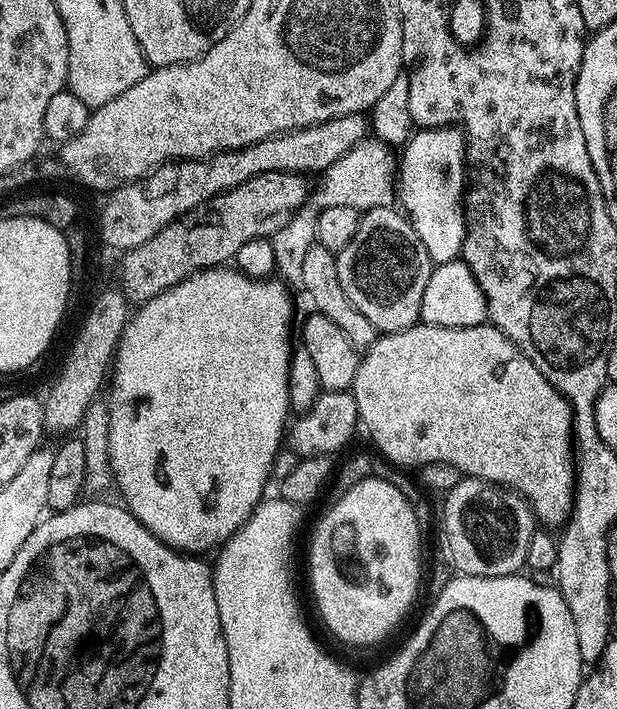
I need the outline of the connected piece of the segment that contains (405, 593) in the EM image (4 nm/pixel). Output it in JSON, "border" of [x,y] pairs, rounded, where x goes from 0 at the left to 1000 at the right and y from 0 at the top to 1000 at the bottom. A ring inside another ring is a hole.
{"border":[[[595,671],[580,685],[561,691],[543,707],[546,711],[520,731],[512,739],[512,746],[506,750],[506,769],[499,773],[499,812],[506,817],[506,841],[512,845],[512,858],[519,862],[519,869],[525,873],[525,880],[551,903],[559,903],[564,908],[609,908],[614,903],[622,903],[648,880],[648,873],[668,858],[668,850],[674,846],[674,834],[684,829],[684,812],[681,818],[681,756],[684,748],[677,742],[677,731],[665,714],[665,708],[645,691],[645,685],[632,685],[632,680],[614,677],[611,671]]]}

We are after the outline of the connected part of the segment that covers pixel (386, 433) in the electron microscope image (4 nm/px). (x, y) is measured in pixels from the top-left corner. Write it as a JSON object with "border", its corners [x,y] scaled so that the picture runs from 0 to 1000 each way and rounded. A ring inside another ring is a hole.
{"border":[[[676,454],[669,463],[626,468],[611,472],[606,488],[600,488],[583,504],[580,528],[574,528],[574,539],[569,544],[569,556],[580,573],[583,598],[596,608],[600,619],[609,625],[608,636],[627,653],[647,657],[655,663],[679,661],[690,653],[728,653],[754,673],[775,677],[791,677],[796,683],[807,683],[818,688],[828,688],[831,694],[843,695],[856,709],[870,735],[883,746],[908,748],[921,736],[921,724],[927,721],[927,704],[934,695],[934,652],[930,647],[930,622],[927,618],[927,575],[921,571],[921,563],[908,554],[895,540],[882,532],[878,522],[853,505],[853,499],[828,480],[814,471],[796,454],[786,454],[775,460],[749,460],[731,463],[729,460],[697,460],[686,454]]]}

